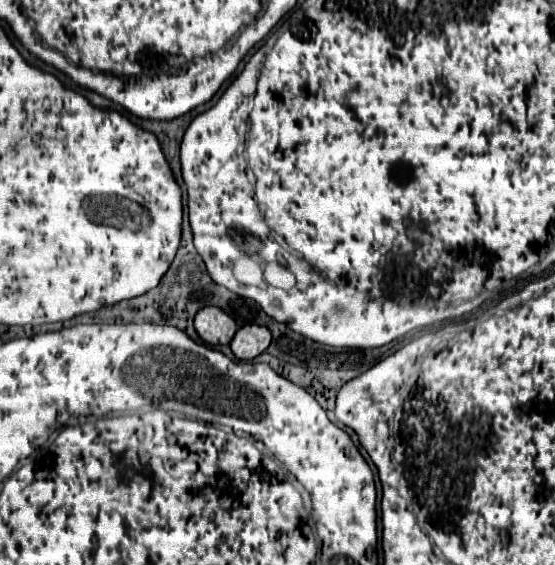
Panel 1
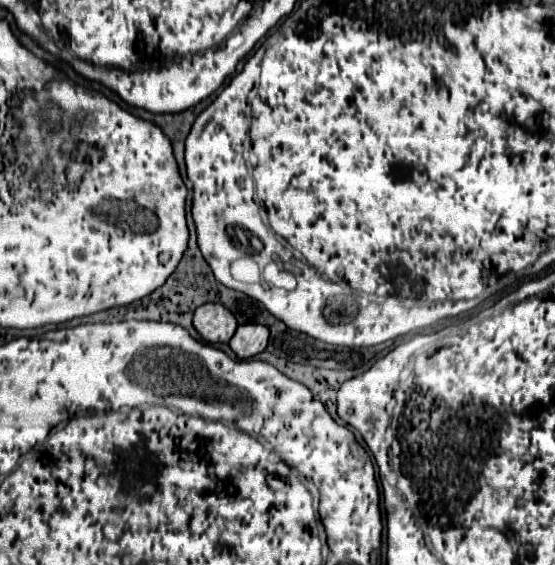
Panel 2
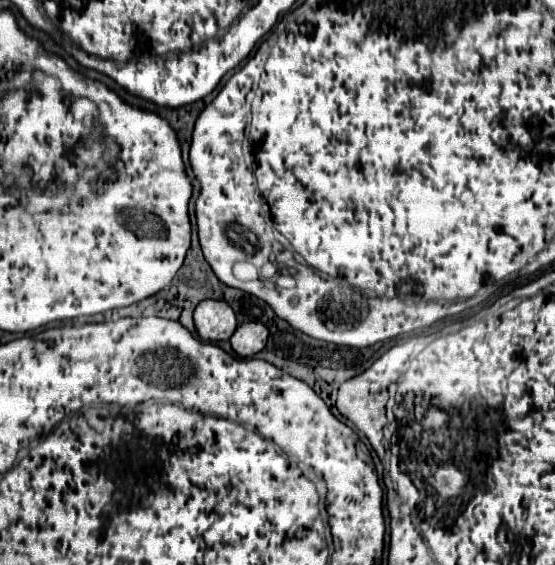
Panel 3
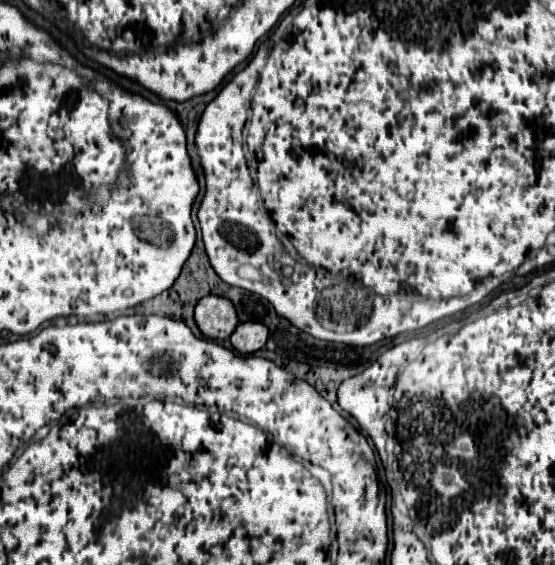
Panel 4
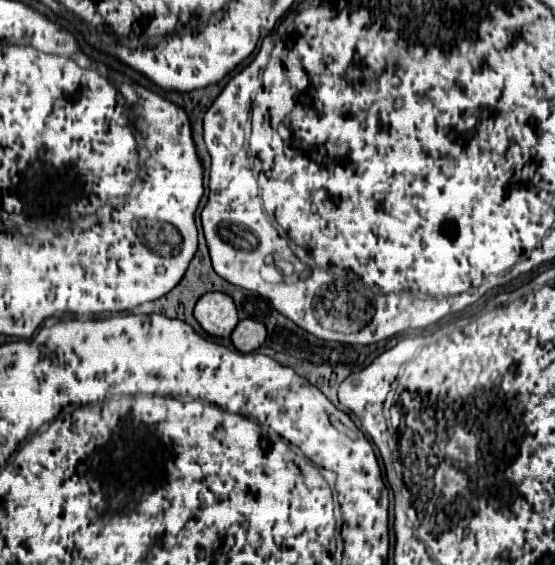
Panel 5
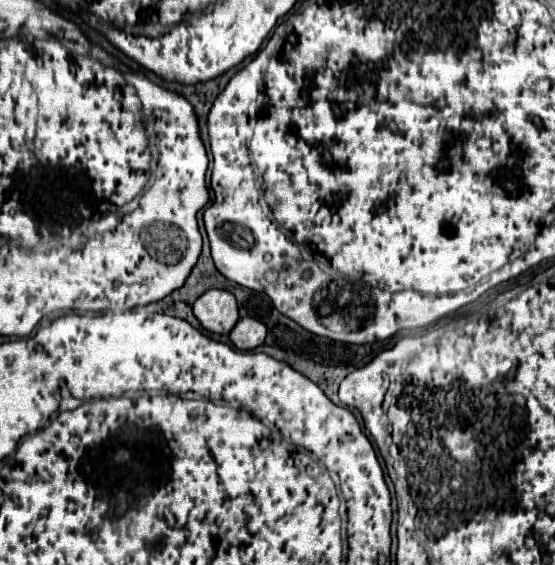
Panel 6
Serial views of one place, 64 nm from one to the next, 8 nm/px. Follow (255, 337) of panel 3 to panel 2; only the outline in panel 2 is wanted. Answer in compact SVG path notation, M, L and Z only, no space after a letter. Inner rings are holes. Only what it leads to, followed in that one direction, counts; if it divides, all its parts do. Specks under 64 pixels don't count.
M242 324L242 326L238 326L236 334L232 336L230 348L238 358L246 360L246 358L260 354L266 348L268 338L270 338L270 332L268 332L266 326Z

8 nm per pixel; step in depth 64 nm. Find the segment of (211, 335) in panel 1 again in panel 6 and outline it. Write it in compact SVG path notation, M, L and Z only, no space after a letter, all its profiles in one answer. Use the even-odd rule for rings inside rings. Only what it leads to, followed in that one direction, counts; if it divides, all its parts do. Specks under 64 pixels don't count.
M208 290L194 302L194 316L204 330L228 334L238 322L236 298L228 290Z

